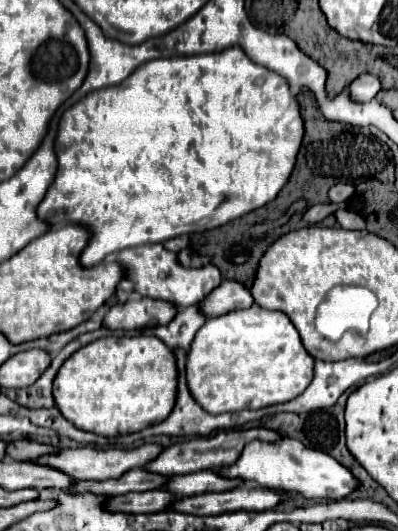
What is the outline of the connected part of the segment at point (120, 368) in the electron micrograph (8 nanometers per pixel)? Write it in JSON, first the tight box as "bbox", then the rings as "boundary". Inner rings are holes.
{"bbox":[52,337,178,437],"boundary":[[[100,337],[94,343],[80,347],[70,355],[70,359],[62,363],[60,371],[54,377],[52,395],[62,417],[72,425],[82,431],[114,437],[118,433],[140,431],[150,423],[160,423],[162,419],[166,419],[166,415],[170,415],[170,407],[174,407],[176,377],[178,371],[174,353],[158,337]]]}

